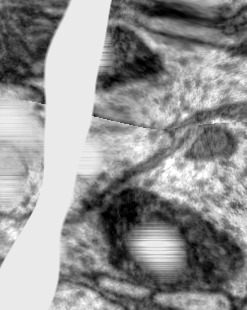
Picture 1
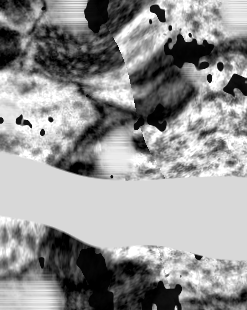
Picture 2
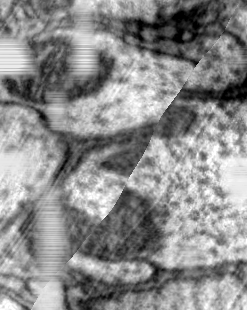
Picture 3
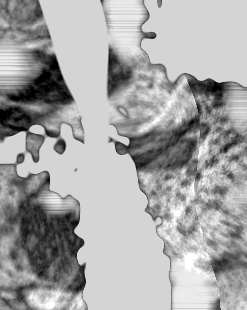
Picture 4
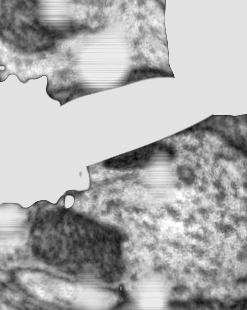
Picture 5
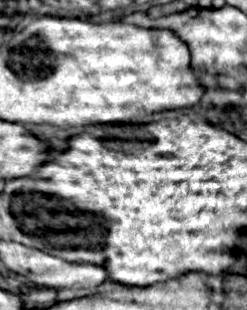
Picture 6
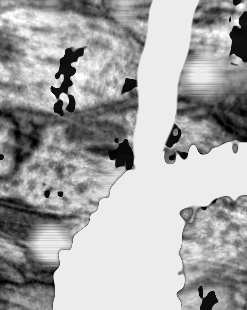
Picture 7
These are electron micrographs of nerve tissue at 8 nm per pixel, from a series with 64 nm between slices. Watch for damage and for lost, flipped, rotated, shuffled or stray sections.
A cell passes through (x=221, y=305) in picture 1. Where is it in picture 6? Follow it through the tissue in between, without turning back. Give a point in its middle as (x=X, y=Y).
(x=34, y=265)

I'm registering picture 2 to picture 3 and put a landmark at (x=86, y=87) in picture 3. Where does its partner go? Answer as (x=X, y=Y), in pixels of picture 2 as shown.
(x=110, y=60)

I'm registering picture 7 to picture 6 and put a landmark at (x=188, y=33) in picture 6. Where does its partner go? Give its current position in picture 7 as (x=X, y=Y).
(x=206, y=37)

